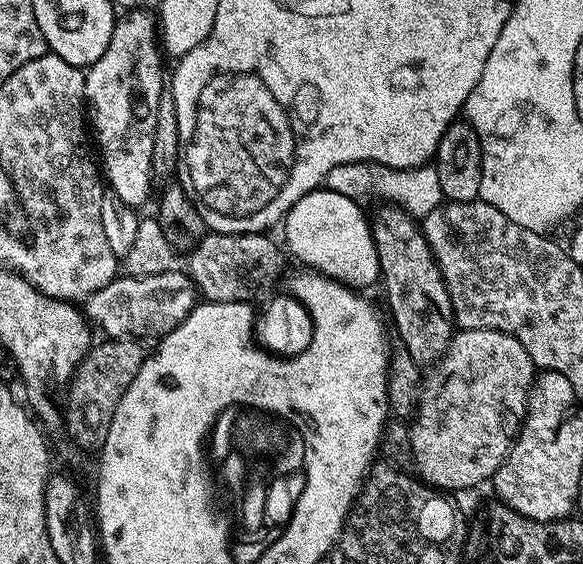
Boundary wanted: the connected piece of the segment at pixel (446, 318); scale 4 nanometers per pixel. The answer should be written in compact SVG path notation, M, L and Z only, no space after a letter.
M383 202L376 208L372 216L370 213L369 223L381 262L381 284L387 287L387 304L403 343L402 351L420 366L434 366L447 353L457 331L449 290L420 221L395 204Z

